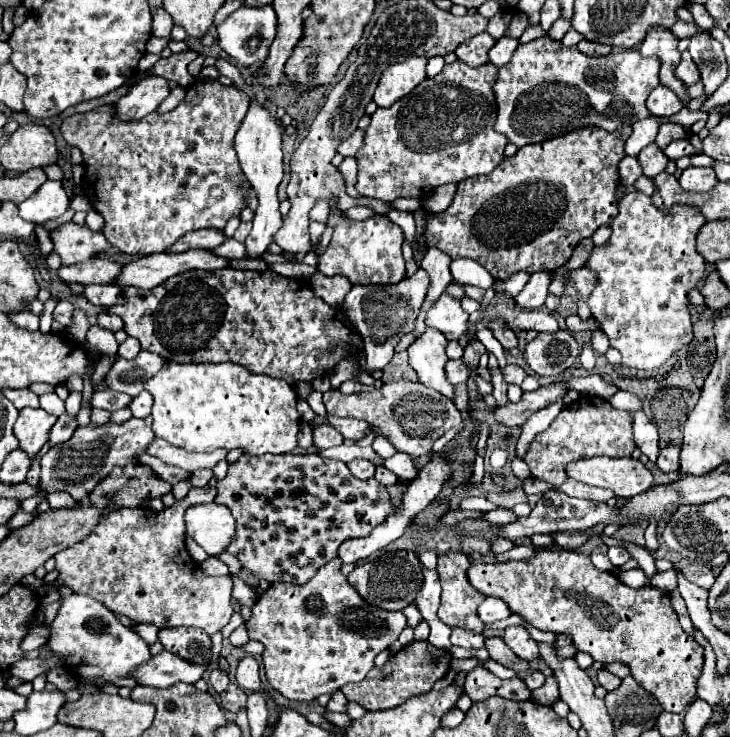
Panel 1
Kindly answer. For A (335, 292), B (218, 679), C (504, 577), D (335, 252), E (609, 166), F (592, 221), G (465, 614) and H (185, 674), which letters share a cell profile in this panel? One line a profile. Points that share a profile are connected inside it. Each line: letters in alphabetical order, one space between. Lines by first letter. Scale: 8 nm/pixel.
A
B
C
D
E F
G
H

